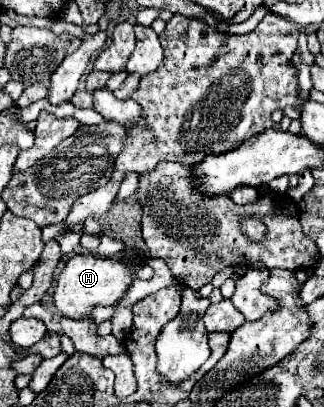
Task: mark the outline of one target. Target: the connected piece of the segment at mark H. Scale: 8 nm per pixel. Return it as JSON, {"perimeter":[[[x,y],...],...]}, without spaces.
{"perimeter":[[[82,251],[70,257],[58,275],[54,285],[54,305],[70,319],[84,319],[94,307],[116,305],[116,301],[126,295],[132,281],[134,279],[128,265],[108,257],[98,257],[90,251]]]}

